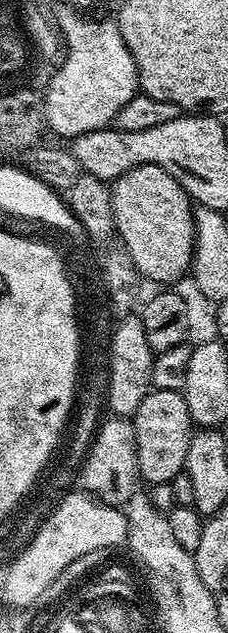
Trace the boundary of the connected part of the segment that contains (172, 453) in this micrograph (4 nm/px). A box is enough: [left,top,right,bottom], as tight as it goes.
[131,389,195,486]

